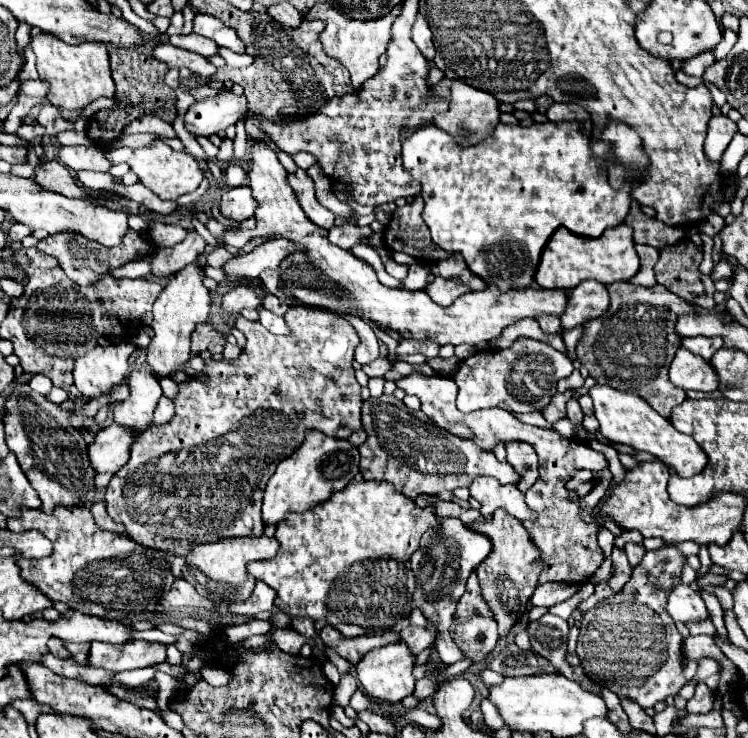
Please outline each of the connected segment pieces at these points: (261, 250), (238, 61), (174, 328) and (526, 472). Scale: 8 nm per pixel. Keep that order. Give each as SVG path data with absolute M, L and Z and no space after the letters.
M268 240L258 246L250 254L242 254L232 258L224 270L228 274L244 274L244 276L258 276L262 270L278 270L280 262L286 260L294 252L304 252L304 246L290 242L290 240Z
M220 48L220 56L226 60L226 64L228 64L228 66L234 66L234 68L244 68L244 66L250 66L250 64L254 62L254 56L228 52L228 50L224 50L224 48Z
M198 262L188 264L186 268L178 270L170 282L164 286L160 296L154 302L154 320L150 328L154 330L154 338L146 350L146 362L150 364L152 372L160 376L170 376L176 370L182 370L190 360L190 336L196 324L206 322L210 314L210 292L204 288L202 280L206 278L204 266Z
M508 442L506 452L508 452L506 460L516 468L516 472L520 472L520 476L524 476L524 480L520 480L518 490L526 492L538 478L538 456L534 448L524 442Z

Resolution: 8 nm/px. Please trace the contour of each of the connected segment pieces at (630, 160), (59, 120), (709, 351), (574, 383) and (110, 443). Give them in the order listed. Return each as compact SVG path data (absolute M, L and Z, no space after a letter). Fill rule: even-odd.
M608 120L608 124L604 126L604 130L602 130L598 136L586 134L586 132L580 128L578 122L560 122L560 124L544 122L544 124L532 124L532 126L498 124L496 130L494 130L486 140L482 140L482 142L478 142L478 144L472 144L472 146L460 146L460 144L456 142L456 138L452 138L448 132L440 130L440 128L434 126L432 123L430 126L424 126L424 128L416 130L410 138L404 138L404 144L402 144L402 160L404 160L406 170L408 170L418 182L422 182L422 198L424 198L424 202L426 202L422 216L424 216L426 226L430 228L432 242L434 242L436 246L440 246L442 250L446 250L446 252L460 252L460 254L464 256L468 268L470 268L476 276L480 276L480 278L484 278L488 284L496 284L498 288L504 288L504 290L508 290L508 288L528 288L528 286L530 286L530 280L534 280L534 274L536 274L536 268L538 268L538 262L540 262L542 248L546 246L546 242L548 242L548 238L554 234L554 230L558 230L558 228L564 226L564 228L572 230L572 232L578 234L578 236L598 238L598 236L602 236L602 232L604 232L606 228L610 228L610 226L614 226L614 224L622 224L624 218L626 218L626 214L628 214L628 210L630 210L630 204L632 204L630 192L632 192L634 184L638 184L638 182L644 178L644 174L646 174L644 168L648 168L648 156L646 156L644 150L642 150L642 138L638 136L638 132L634 132L632 126L628 126L628 124L622 122L622 120ZM592 140L604 140L604 142L608 142L608 144L610 144L610 152L616 156L614 160L620 162L620 164L624 164L624 168L626 168L626 178L624 178L624 186L622 186L620 190L614 190L614 188L610 186L610 182L608 182L608 160L596 156L596 154L590 150Z
M44 104L42 108L40 108L40 112L38 112L38 118L36 118L44 128L46 128L46 134L44 134L44 142L46 142L46 156L48 156L48 160L52 160L54 158L54 150L52 150L52 146L48 146L48 138L52 138L54 134L58 134L58 132L62 132L62 130L74 130L74 122L72 120L66 120L64 116L62 116L62 112L58 110L58 108L54 108L52 104Z
M694 336L694 338L684 338L682 346L688 348L694 354L700 354L704 360L710 360L714 356L716 350L720 350L724 344L724 340L720 336L714 338L706 338L706 336Z
M575 369L570 376L559 380L556 388L559 393L563 393L568 389L576 390L580 388L583 384L583 377L581 376L579 370Z
M110 424L96 434L96 442L88 448L92 466L96 472L116 474L130 458L130 448L136 440L136 432L132 428Z

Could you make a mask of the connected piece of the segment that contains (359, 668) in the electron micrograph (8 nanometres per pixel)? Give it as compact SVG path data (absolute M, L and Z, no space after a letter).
M404 642L386 644L382 648L368 652L356 664L356 678L362 686L362 690L370 698L380 700L380 702L388 702L388 704L398 704L402 698L406 698L408 694L414 692L414 684L416 684L416 678L412 676L414 664L416 664L416 656L408 650L408 646Z

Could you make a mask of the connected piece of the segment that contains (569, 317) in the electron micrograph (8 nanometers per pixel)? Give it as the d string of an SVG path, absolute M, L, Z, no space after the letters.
M584 280L570 292L568 308L560 318L564 330L580 326L592 318L600 318L608 310L608 304L610 298L606 286L596 280Z

